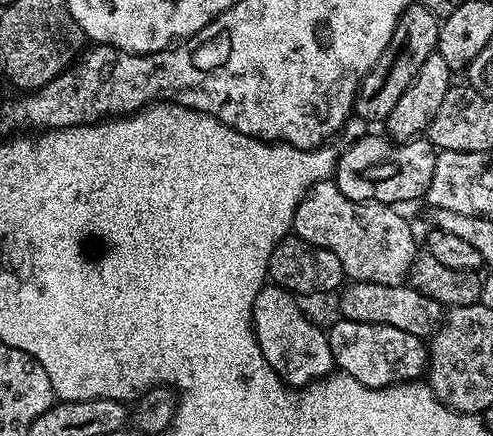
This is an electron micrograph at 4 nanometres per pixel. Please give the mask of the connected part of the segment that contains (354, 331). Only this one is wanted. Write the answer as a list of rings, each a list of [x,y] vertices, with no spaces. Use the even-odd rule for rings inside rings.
[[[338,318],[336,322],[329,327],[327,350],[333,354],[333,362],[338,372],[355,377],[355,381],[368,387],[385,387],[390,383],[417,381],[422,378],[427,367],[427,347],[418,336],[408,335],[403,333],[403,329],[395,329],[382,323],[364,323],[343,318]]]

